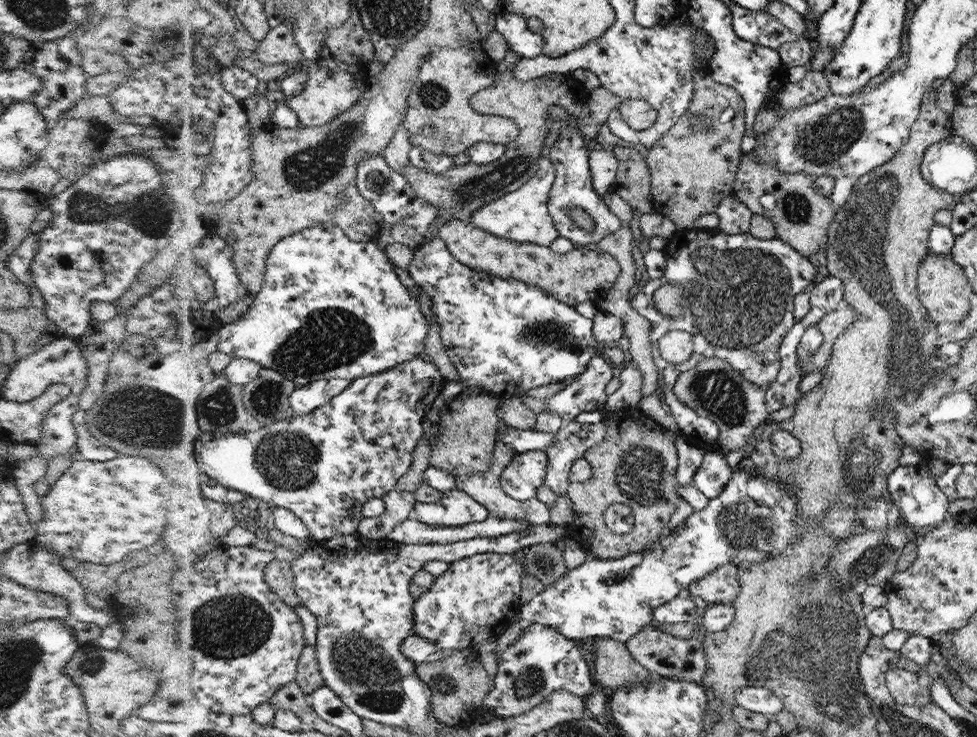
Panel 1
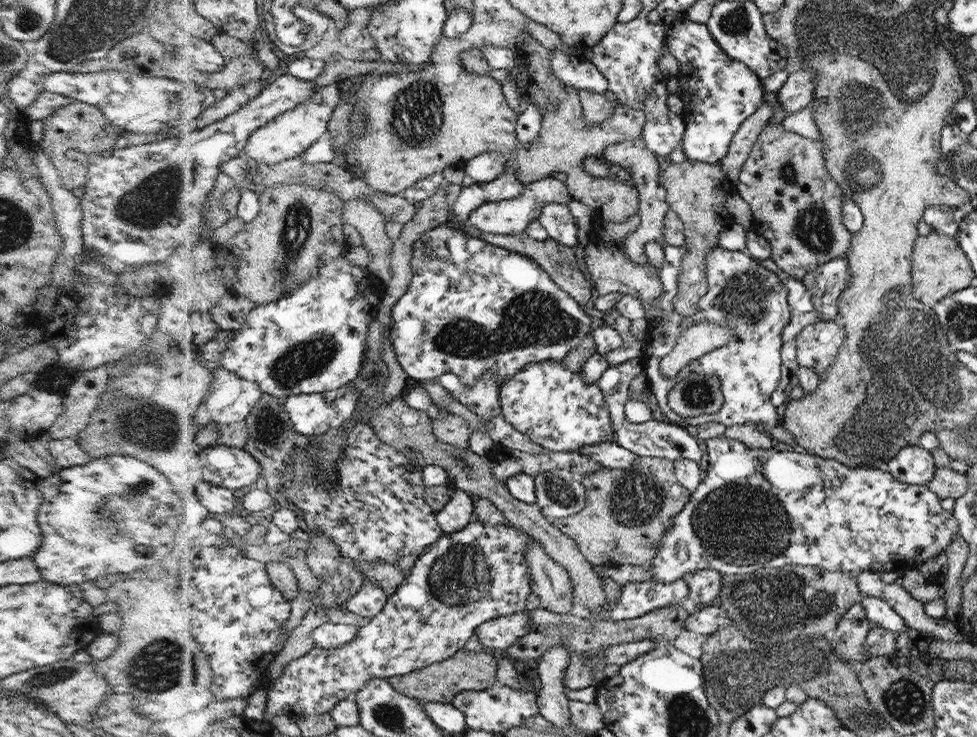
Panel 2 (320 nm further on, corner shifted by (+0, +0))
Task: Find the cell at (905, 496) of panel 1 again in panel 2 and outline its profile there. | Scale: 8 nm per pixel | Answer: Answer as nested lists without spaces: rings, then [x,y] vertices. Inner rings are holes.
[[[918,445],[902,448],[888,463],[888,473],[905,484],[926,486],[934,480],[936,470],[931,452]]]

